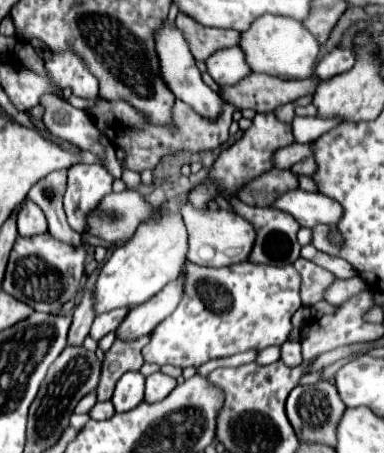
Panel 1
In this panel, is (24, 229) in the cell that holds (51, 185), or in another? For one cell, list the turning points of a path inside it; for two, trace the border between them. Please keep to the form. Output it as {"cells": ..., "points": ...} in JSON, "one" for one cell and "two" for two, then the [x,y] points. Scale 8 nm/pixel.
{"cells":"two","points":[[27,198],[31,199],[31,201],[34,201],[43,210],[43,213],[45,214],[48,223],[48,232]]}

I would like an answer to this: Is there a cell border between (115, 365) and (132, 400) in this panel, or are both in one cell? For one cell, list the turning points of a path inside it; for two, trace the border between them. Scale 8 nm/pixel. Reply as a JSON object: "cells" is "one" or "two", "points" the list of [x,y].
{"cells":"two","points":[[111,400],[116,384],[119,382],[119,379],[124,374],[127,374],[129,371],[140,371]]}

